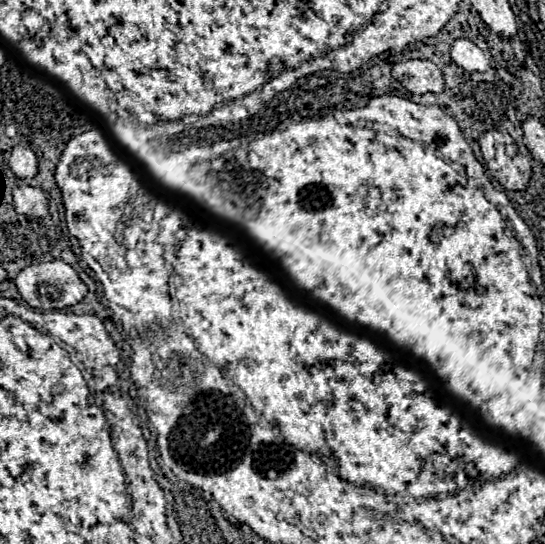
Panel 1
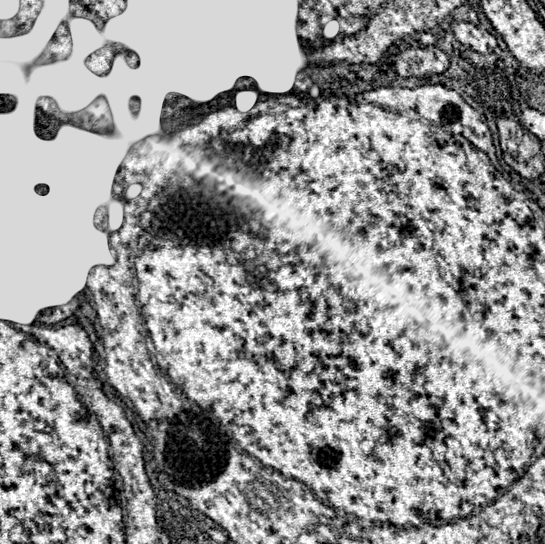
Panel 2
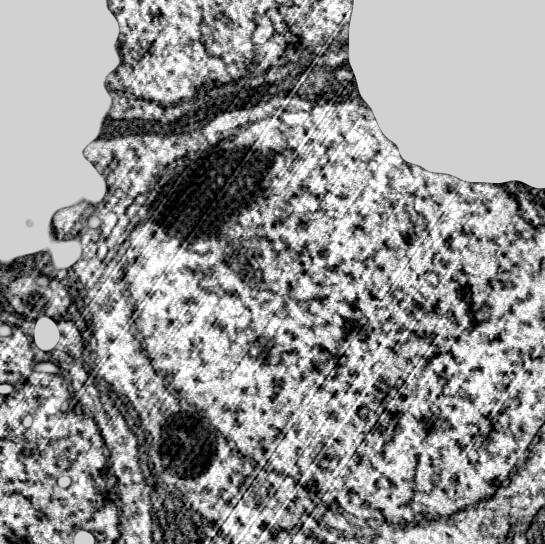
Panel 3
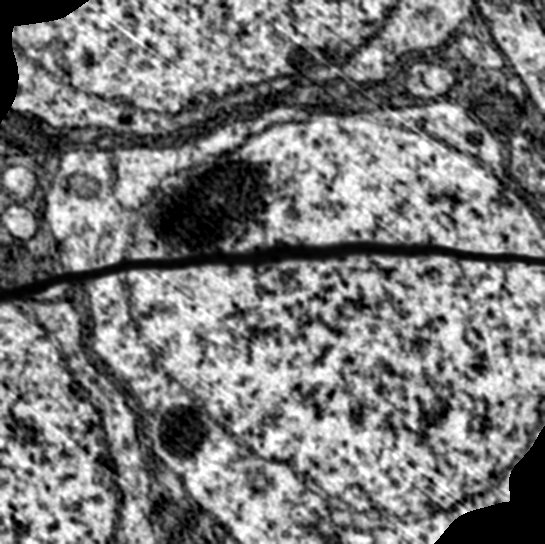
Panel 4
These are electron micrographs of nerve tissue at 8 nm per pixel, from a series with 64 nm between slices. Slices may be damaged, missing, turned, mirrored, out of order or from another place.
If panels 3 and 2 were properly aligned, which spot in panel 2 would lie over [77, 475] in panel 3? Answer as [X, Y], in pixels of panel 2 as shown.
[83, 480]

